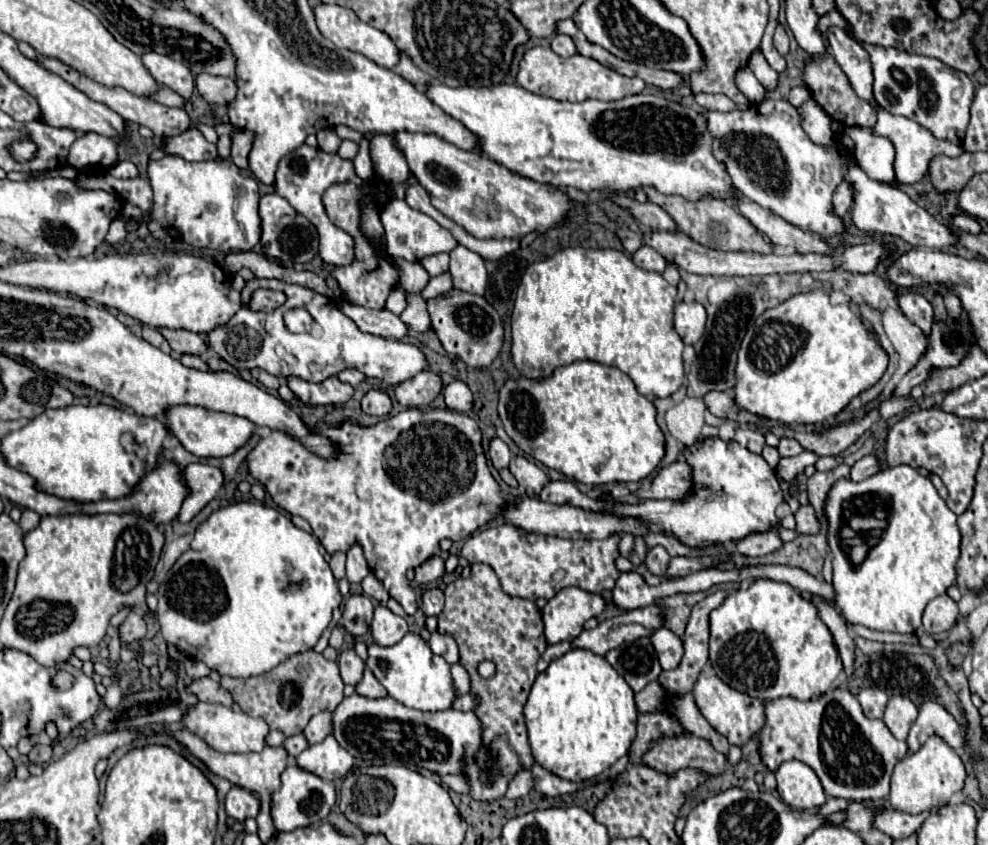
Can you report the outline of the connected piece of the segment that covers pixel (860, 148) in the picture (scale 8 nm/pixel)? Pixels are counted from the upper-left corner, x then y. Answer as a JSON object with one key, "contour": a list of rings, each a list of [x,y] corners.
{"contour":[[[846,128],[844,130],[854,140],[854,156],[858,166],[868,174],[868,178],[896,184],[894,180],[894,148],[888,138],[874,136],[870,128]]]}

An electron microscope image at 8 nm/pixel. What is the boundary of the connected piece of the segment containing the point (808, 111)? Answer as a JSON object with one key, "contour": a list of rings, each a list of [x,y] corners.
{"contour":[[[810,98],[802,108],[798,108],[802,114],[802,128],[816,144],[828,144],[834,138],[834,132],[830,130],[830,116]]]}

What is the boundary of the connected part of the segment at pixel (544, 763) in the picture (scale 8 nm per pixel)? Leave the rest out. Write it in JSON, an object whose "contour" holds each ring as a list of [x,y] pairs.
{"contour":[[[572,648],[540,672],[524,704],[524,720],[534,760],[548,772],[570,780],[590,780],[626,756],[636,736],[634,692],[626,680],[590,650]]]}

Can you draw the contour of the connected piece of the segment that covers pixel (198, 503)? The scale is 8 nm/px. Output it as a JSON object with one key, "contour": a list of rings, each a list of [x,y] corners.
{"contour":[[[188,464],[182,468],[184,486],[190,494],[184,498],[184,504],[178,512],[178,522],[190,522],[222,488],[224,476],[220,468],[208,464]]]}

